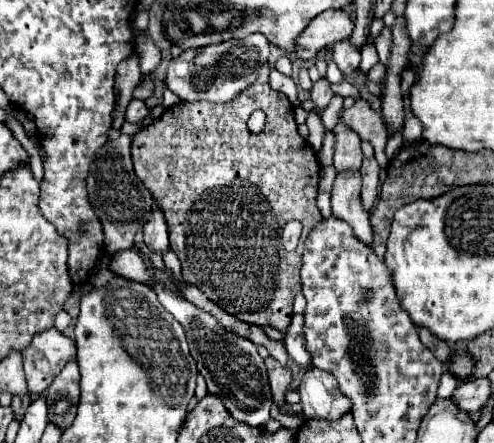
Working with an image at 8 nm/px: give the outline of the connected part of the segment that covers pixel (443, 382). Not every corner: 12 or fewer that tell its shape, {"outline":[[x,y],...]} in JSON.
{"outline":[[445,370],[439,380],[439,398],[449,398],[457,378]]}

